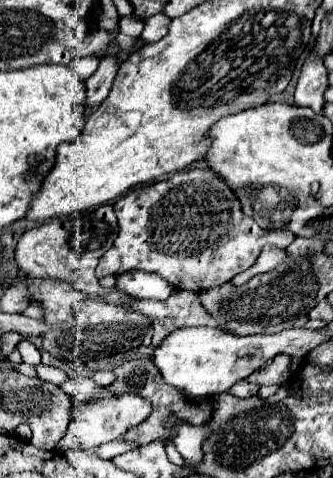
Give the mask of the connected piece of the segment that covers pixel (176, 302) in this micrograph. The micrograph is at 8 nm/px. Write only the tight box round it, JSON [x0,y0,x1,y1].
[131,289,227,347]

